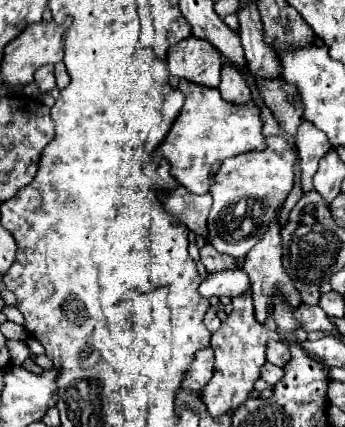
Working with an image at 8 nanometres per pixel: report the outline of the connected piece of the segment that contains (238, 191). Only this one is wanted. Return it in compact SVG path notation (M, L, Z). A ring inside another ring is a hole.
M268 136L268 146L266 150L252 150L234 158L228 158L222 162L218 176L214 178L214 184L210 188L212 198L214 198L214 206L208 218L208 230L210 230L210 244L222 252L222 254L230 254L234 258L242 258L250 252L250 248L256 244L256 240L260 240L260 236L264 234L264 224L270 224L277 217L277 214L286 200L286 196L290 194L292 186L294 186L294 164L298 160L298 152L296 146L290 144L286 138L282 136ZM246 198L248 206L252 210L250 220L254 222L254 226L250 226L250 236L240 238L238 228L240 224L234 218L234 206L238 204L238 200Z

